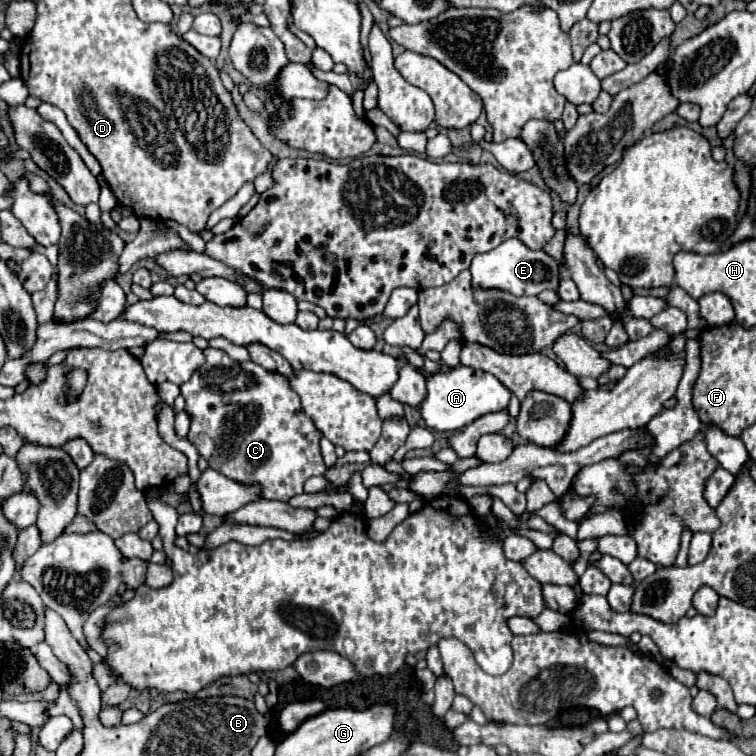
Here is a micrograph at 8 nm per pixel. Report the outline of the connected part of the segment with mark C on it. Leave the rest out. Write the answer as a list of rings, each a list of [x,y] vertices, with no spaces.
[[[207,348],[205,358],[205,364],[191,376],[191,380],[181,384],[181,394],[185,396],[185,410],[191,414],[191,428],[187,438],[209,462],[209,468],[239,484],[257,486],[259,498],[281,502],[287,502],[291,496],[301,494],[307,478],[325,474],[327,466],[321,458],[319,448],[323,434],[303,412],[301,400],[287,378],[283,378],[279,372],[265,370],[253,360],[231,360],[223,350],[215,348]]]

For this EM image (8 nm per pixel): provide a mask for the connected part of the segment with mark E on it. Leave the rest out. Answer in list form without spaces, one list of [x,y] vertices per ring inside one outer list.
[[[509,238],[487,254],[477,254],[471,262],[473,286],[487,286],[507,290],[511,294],[541,294],[543,290],[557,290],[561,282],[561,264],[545,250],[531,250],[519,238]]]

